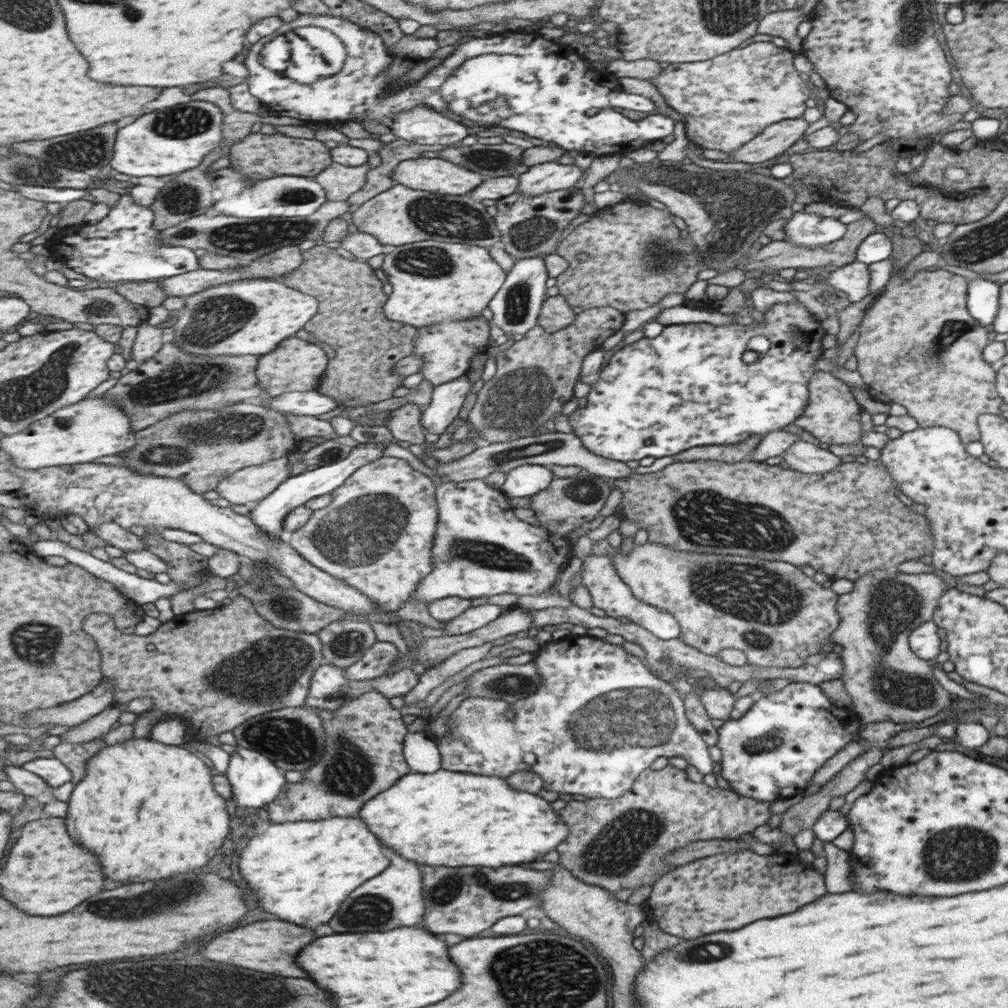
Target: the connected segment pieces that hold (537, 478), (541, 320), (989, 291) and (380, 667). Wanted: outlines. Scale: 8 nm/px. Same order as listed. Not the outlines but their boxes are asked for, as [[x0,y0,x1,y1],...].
[[500,464,553,498],[536,295,577,333],[968,279,999,328],[345,641,398,681]]

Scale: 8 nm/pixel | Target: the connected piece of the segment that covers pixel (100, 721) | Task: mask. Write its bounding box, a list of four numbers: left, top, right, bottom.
[59,705,121,743]

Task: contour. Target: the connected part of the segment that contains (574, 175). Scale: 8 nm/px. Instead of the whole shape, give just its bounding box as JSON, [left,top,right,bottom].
[517,161,581,195]

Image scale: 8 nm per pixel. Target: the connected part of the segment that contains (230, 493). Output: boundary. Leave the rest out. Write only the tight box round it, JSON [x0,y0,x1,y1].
[216,458,291,505]

